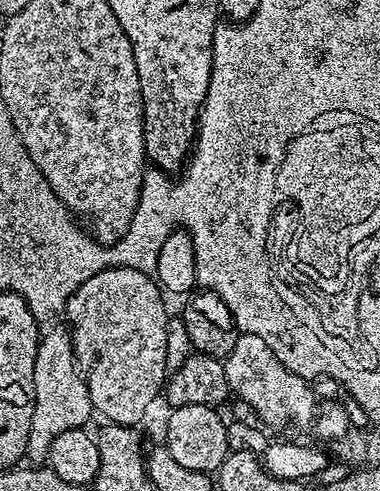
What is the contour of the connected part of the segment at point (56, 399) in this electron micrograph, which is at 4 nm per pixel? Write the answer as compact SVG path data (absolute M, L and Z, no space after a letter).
M67 327L52 328L43 333L38 346L38 358L34 358L34 414L30 422L30 438L28 439L27 459L32 462L47 461L50 444L58 434L65 430L84 428L87 420L94 416L94 409L88 393L88 381L85 373L78 367L76 352L72 349L72 334Z

